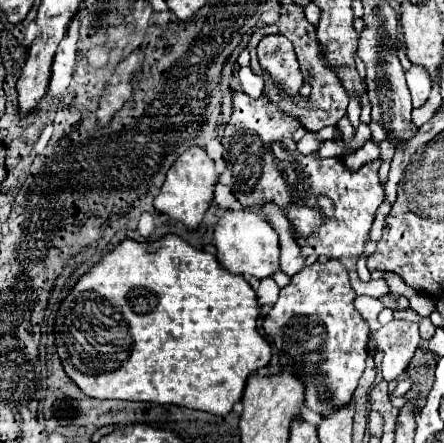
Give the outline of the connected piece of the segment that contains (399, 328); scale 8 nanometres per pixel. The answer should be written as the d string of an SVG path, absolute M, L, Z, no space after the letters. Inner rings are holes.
M391 321L375 333L377 349L383 351L383 379L397 381L409 367L417 343L419 343L419 325L409 321Z

